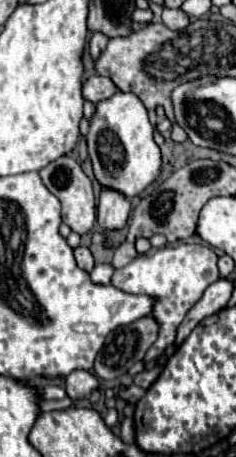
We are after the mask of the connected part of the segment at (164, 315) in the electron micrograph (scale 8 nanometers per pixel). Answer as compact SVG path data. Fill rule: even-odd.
M194 243L165 246L153 254L151 252L141 254L127 266L115 270L115 274L113 274L115 288L129 292L129 294L147 294L155 300L153 316L155 316L157 324L161 326L161 332L144 357L146 363L155 361L159 366L165 364L167 358L163 356L163 352L167 346L171 346L175 342L177 326L181 324L185 314L191 310L191 306L203 296L205 288L209 284L213 284L217 278L219 278L217 254L207 246Z

